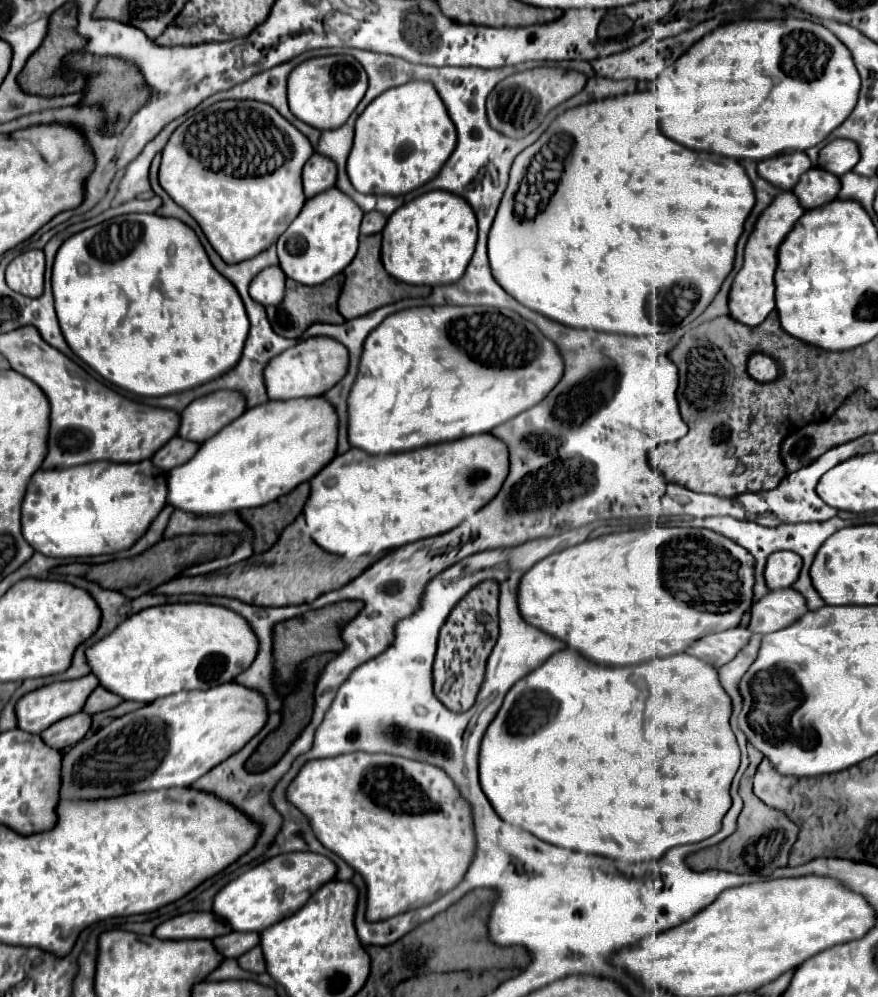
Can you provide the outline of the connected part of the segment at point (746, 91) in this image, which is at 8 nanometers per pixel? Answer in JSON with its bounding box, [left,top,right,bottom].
[655,19,859,161]

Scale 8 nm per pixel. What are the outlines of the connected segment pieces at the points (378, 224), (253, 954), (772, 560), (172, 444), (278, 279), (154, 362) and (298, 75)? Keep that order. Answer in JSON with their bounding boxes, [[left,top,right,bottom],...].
[[361,213,387,235],[237,947,265,973],[765,551,801,589],[151,437,199,471],[249,267,285,307],[53,213,249,397],[287,55,367,131]]

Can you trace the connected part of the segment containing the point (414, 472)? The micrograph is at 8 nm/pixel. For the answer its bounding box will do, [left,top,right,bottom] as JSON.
[305,435,507,555]

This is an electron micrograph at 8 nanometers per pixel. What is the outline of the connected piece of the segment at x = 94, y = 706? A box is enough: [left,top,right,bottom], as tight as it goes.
[83,689,121,715]

